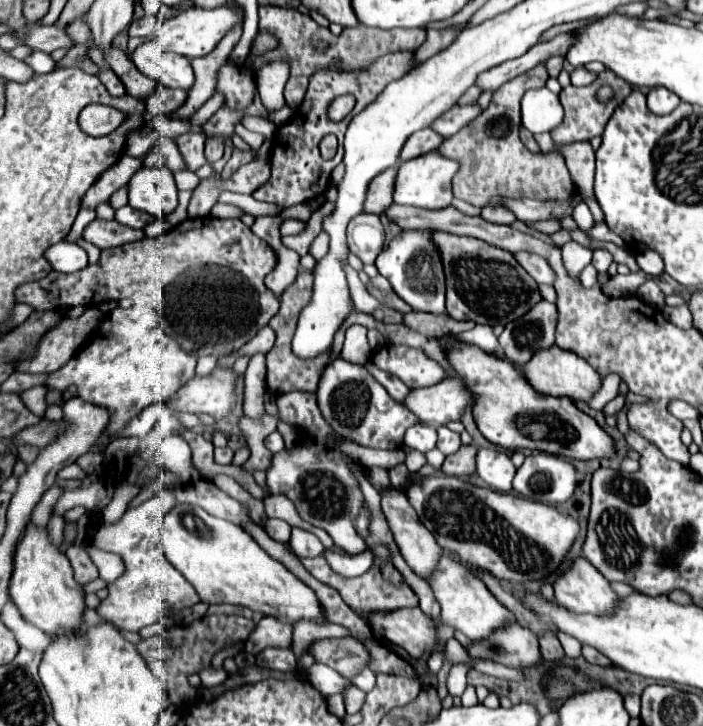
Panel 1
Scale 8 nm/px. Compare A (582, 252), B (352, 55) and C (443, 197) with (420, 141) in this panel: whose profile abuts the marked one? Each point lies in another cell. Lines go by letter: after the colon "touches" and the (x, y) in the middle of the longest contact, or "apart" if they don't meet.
A: apart
B: apart
C: touches (419, 155)

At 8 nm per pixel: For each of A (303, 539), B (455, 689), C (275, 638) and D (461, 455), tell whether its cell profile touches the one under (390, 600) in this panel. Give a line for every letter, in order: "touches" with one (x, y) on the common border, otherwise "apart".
A: touches (312, 557)
B: apart
C: apart
D: apart

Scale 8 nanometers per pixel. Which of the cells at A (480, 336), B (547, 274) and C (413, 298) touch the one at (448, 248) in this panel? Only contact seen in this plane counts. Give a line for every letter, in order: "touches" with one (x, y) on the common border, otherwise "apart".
A: touches (484, 323)
B: touches (525, 269)
C: touches (442, 269)

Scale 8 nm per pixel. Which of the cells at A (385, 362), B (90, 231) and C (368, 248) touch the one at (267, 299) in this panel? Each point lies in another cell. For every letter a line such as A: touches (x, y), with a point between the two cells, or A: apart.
A: apart
B: touches (123, 244)
C: apart

